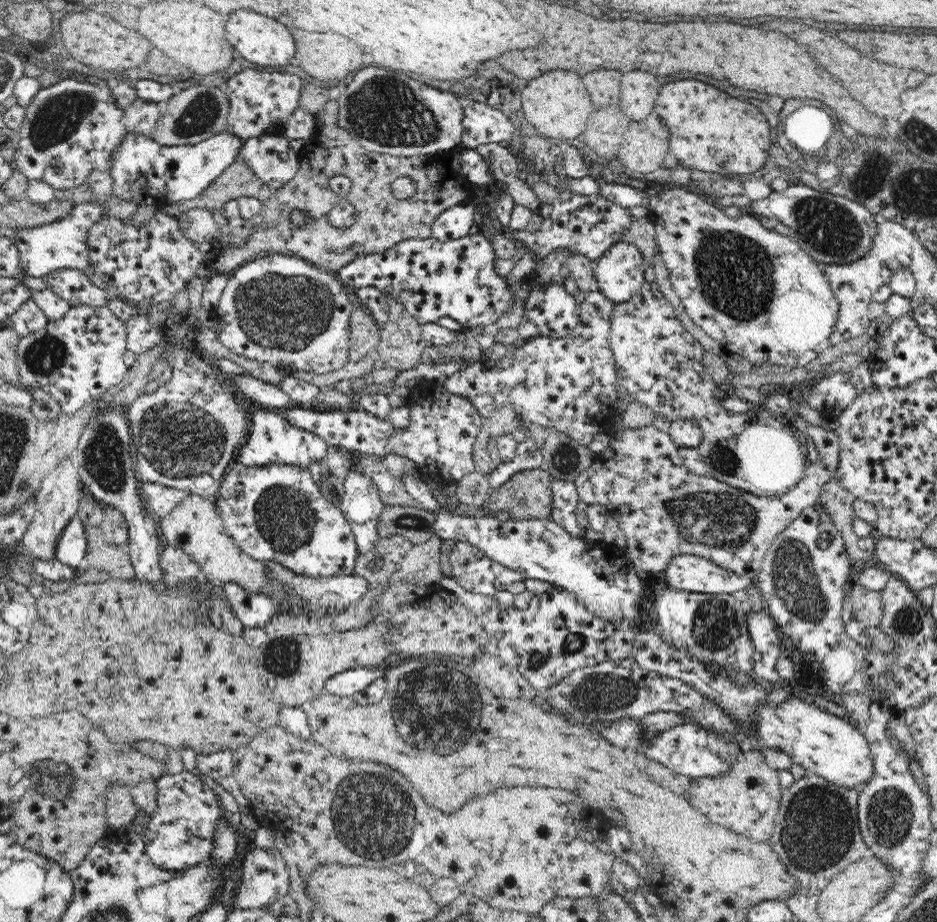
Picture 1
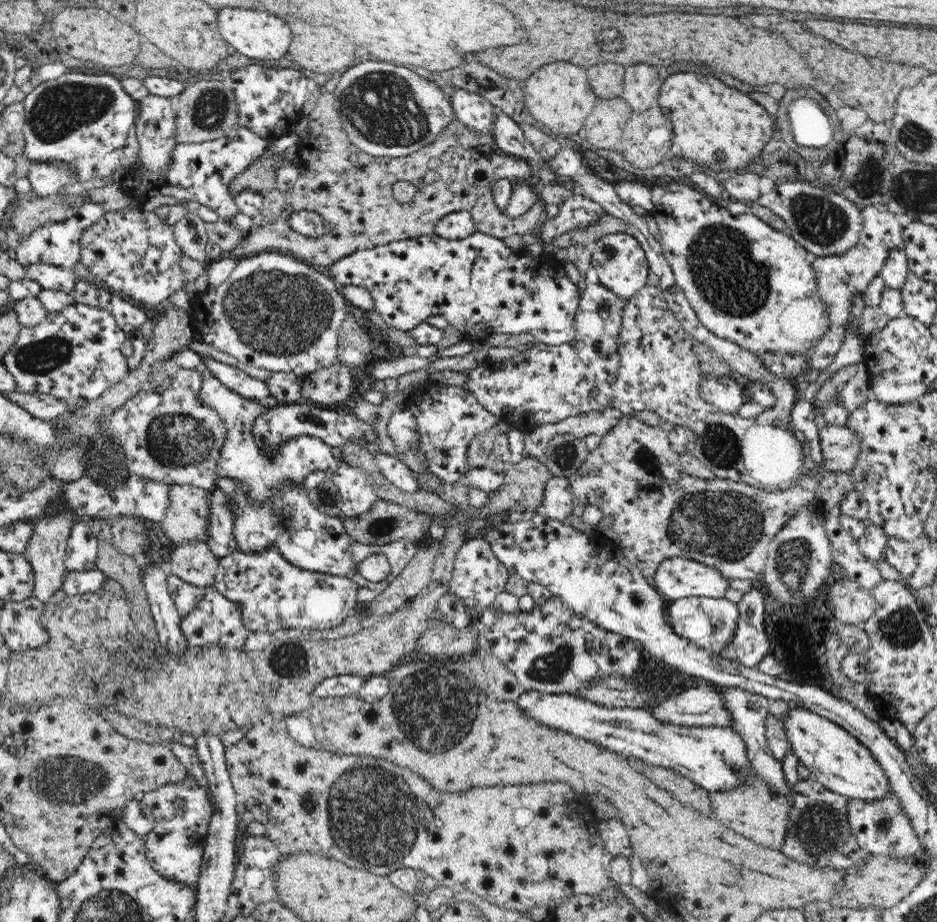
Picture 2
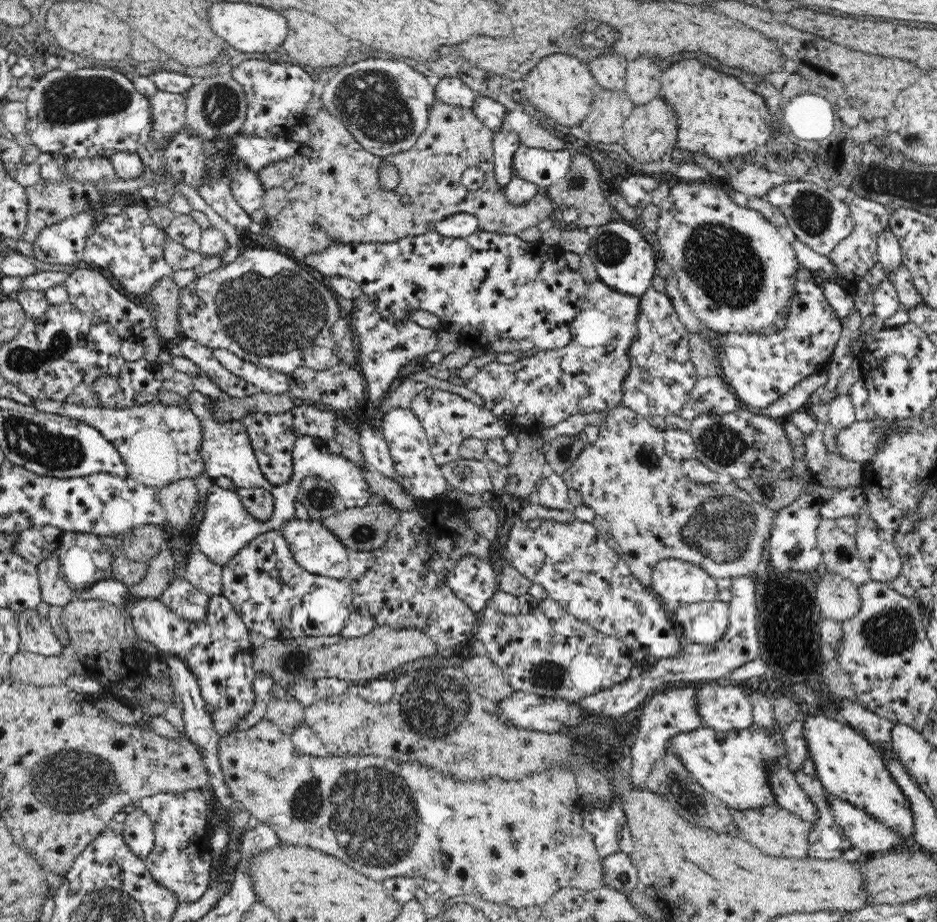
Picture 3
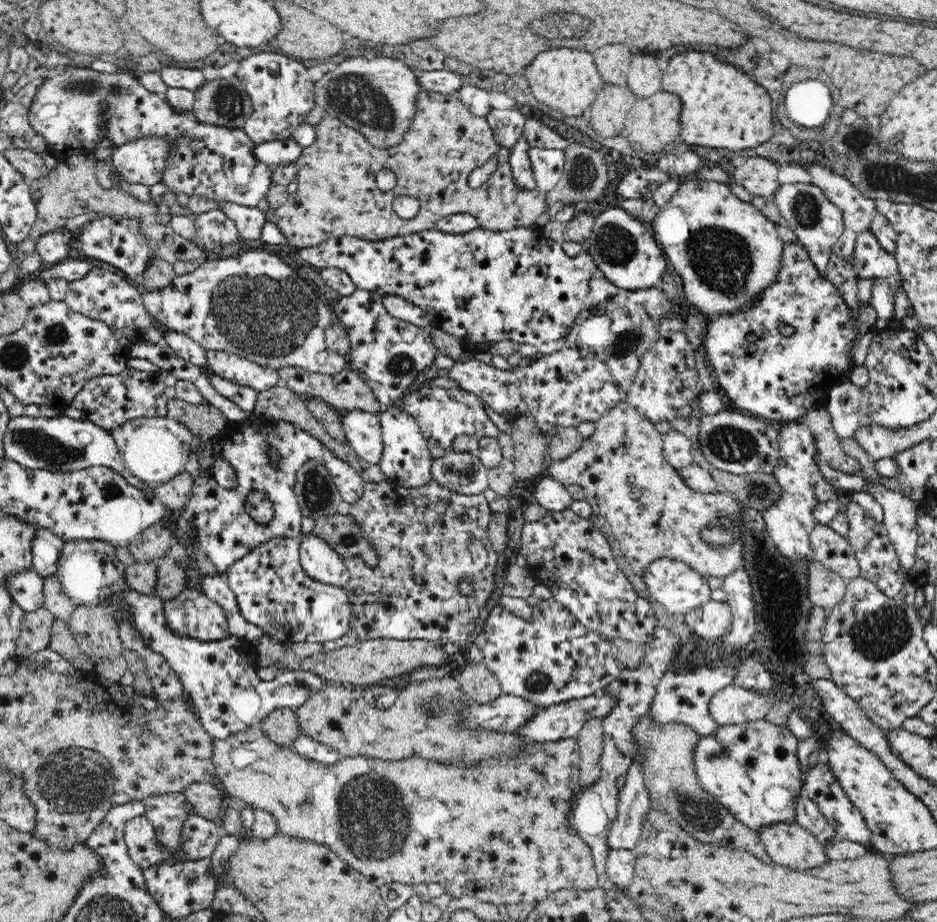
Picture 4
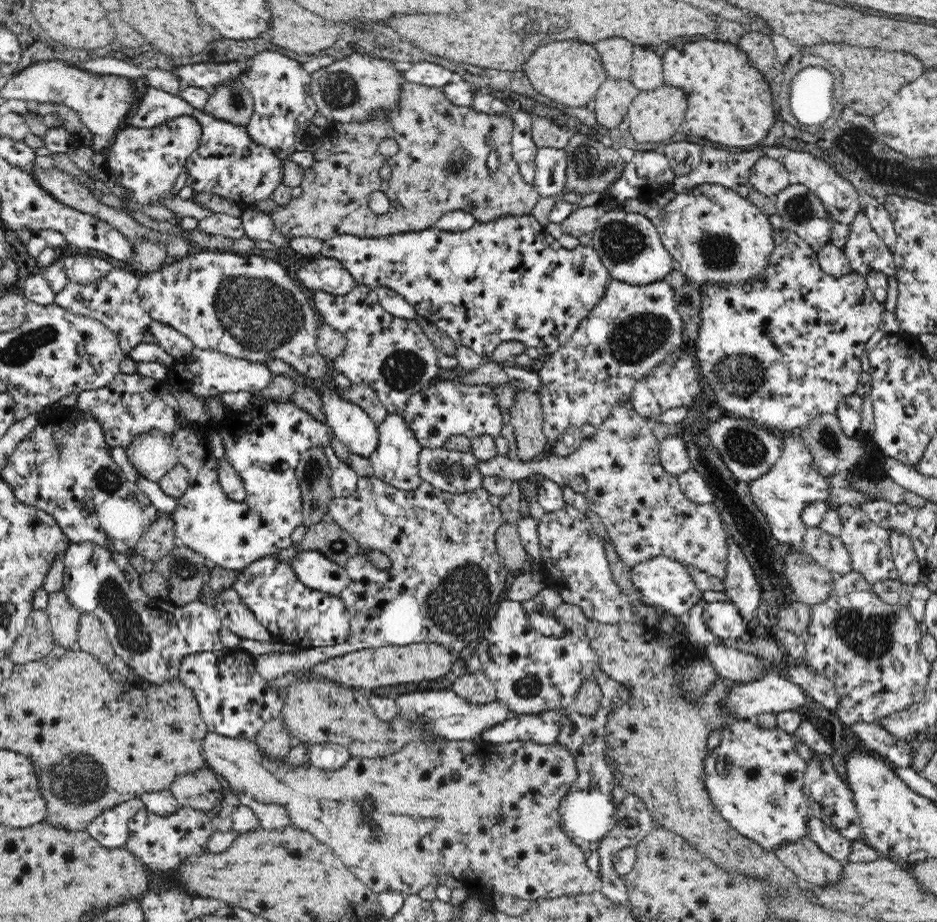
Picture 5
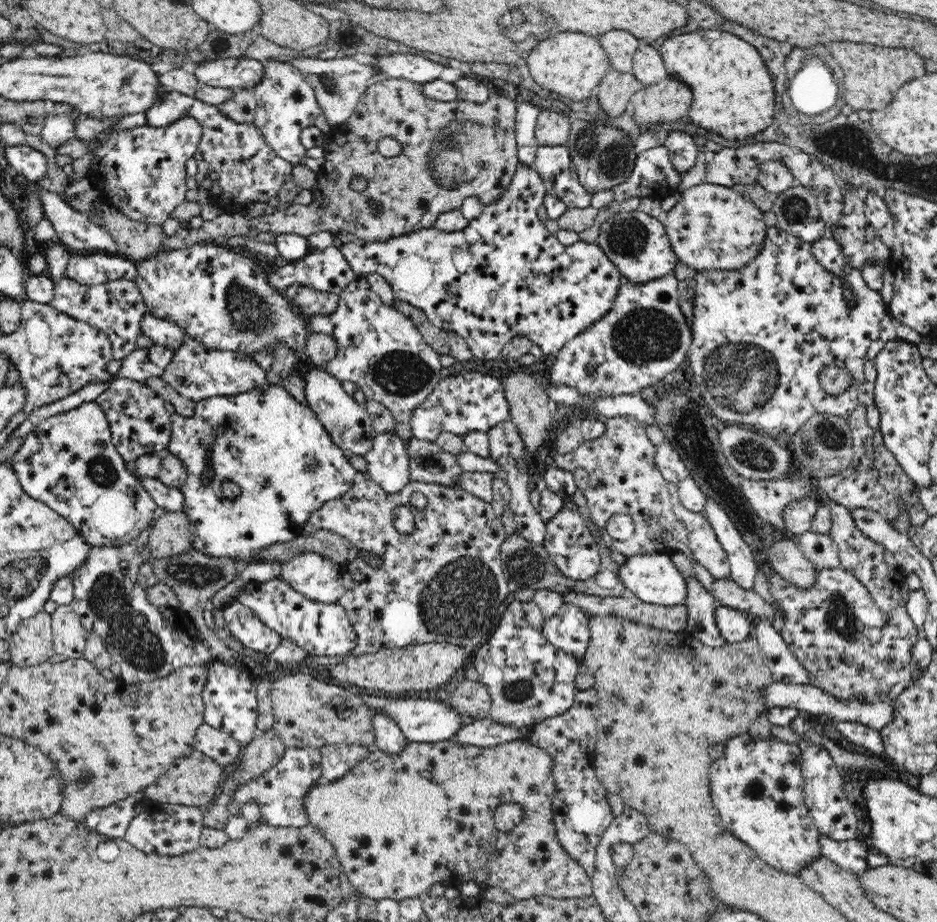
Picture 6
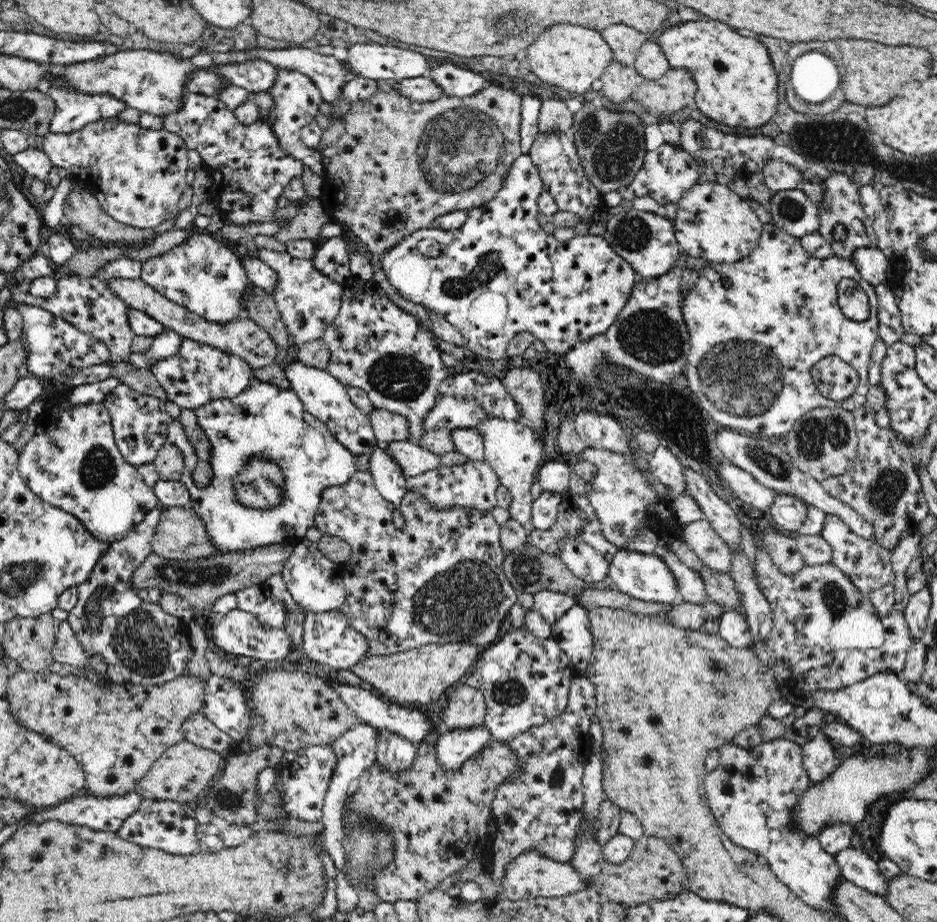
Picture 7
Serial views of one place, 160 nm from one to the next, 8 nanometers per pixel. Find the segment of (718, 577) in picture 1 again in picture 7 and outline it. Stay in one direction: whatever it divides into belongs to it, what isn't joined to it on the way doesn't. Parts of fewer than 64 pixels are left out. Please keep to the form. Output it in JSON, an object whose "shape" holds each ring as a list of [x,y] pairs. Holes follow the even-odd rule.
{"shape":[[[619,549],[609,562],[610,579],[615,588],[632,598],[646,602],[658,602],[672,605],[680,600],[679,590],[674,574],[664,559],[657,554],[644,554],[628,549]]]}

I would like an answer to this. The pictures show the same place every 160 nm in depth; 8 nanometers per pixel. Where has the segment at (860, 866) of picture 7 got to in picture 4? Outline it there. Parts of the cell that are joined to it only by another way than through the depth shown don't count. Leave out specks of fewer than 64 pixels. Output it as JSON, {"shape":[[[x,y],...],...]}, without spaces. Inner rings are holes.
{"shape":[[[801,792],[795,803],[796,822],[822,843],[836,840],[837,833],[812,799]]]}

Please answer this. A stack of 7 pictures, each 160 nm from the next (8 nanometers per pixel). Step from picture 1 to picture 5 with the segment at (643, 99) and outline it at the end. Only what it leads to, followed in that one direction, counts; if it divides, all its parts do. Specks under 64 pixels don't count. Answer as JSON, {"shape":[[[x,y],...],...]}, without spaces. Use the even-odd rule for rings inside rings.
{"shape":[[[635,45],[628,79],[642,92],[656,90],[665,84],[663,62],[653,48]]]}

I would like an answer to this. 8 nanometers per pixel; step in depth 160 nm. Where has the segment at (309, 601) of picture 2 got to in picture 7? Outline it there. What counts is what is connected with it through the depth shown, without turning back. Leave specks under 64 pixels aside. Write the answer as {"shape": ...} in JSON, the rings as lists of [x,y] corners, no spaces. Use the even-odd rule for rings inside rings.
{"shape":[[[268,583],[249,586],[234,595],[237,598],[237,607],[256,615],[262,624],[282,630],[286,628],[289,612],[284,607],[284,603],[274,597]],[[339,609],[326,610],[326,612],[310,612],[303,610],[303,649],[305,655],[314,662],[321,671],[329,674],[338,673],[341,670],[347,673],[350,666],[354,666],[366,656],[368,641],[366,637],[352,628],[346,616]]]}

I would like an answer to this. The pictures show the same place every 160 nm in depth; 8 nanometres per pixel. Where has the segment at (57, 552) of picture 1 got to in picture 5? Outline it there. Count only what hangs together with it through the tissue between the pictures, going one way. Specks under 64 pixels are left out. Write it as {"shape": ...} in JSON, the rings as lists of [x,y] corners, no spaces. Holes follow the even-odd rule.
{"shape":[[[94,542],[69,543],[69,547],[65,550],[64,555],[62,556],[64,563],[64,573],[62,578],[63,591],[66,593],[70,604],[72,604],[74,608],[78,609],[80,613],[93,612],[102,621],[103,627],[109,635],[109,639],[113,645],[115,653],[120,656],[127,666],[129,666],[129,668],[133,668],[137,674],[142,676],[142,678],[145,678],[147,682],[150,682],[152,685],[161,685],[163,682],[171,681],[177,678],[178,668],[181,665],[182,656],[184,656],[184,654],[196,654],[196,652],[204,652],[204,650],[210,651],[222,649],[224,646],[220,637],[220,631],[224,628],[224,626],[221,623],[221,618],[218,616],[218,611],[215,609],[214,605],[212,606],[212,604],[207,604],[196,599],[188,602],[188,604],[184,604],[184,606],[179,606],[172,604],[165,598],[155,598],[148,596],[140,586],[141,574],[133,568],[127,558],[127,556],[131,555],[132,553],[133,552],[131,551],[127,552],[126,554],[119,553],[100,546]],[[170,614],[178,614],[178,618],[176,618],[176,622],[174,622],[174,624],[178,624],[178,620],[182,618],[182,628],[180,628],[180,626],[178,626],[178,628],[164,628],[166,624],[172,624],[172,620],[168,620],[168,618],[172,618]]]}

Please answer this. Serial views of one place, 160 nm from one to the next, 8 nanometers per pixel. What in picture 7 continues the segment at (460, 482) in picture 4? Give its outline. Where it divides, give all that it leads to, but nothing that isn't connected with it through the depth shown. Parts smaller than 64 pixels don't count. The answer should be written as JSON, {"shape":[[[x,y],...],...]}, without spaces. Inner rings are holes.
{"shape":[[[411,439],[395,441],[386,445],[393,454],[394,460],[402,467],[406,477],[415,477],[423,472],[438,470],[444,466],[440,454],[434,454]]]}

